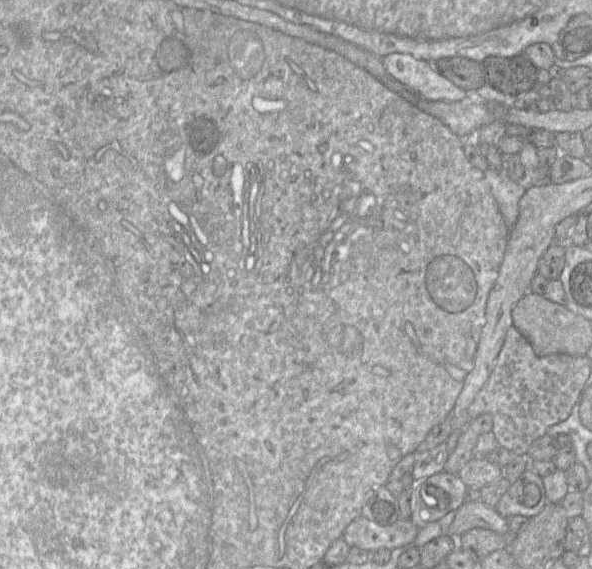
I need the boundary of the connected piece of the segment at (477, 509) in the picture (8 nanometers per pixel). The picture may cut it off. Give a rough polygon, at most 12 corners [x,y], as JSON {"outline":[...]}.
{"outline":[[481,500],[464,502],[448,533],[474,528],[510,534],[507,519]]}

